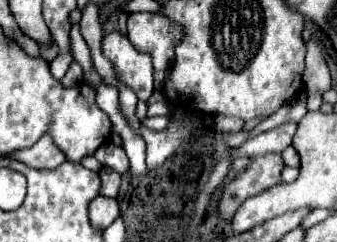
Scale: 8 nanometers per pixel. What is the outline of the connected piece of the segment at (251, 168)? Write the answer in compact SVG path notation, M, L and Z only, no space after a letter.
M263 154L253 156L251 164L235 176L221 192L221 200L217 202L217 210L221 220L231 222L235 210L251 196L261 194L263 190L281 184L281 170L283 170L281 154Z

